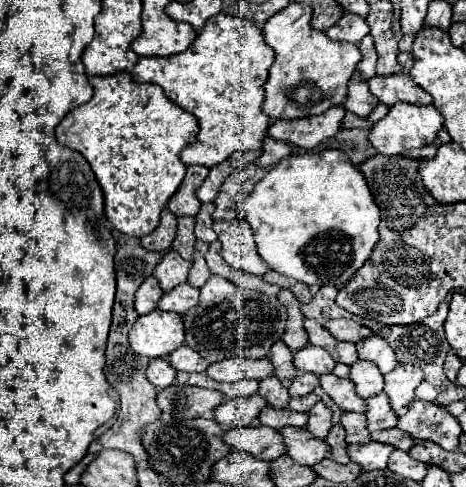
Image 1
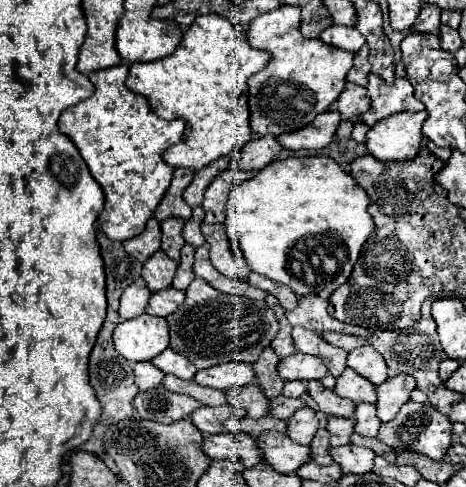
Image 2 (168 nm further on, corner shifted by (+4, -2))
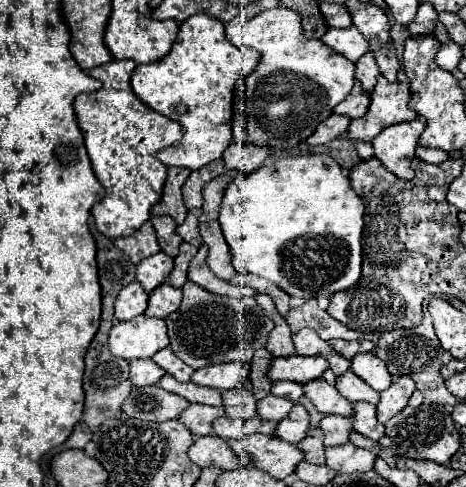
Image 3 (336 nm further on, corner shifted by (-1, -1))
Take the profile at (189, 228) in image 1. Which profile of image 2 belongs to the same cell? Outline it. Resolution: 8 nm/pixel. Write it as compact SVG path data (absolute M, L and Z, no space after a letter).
M168 218L160 222L160 230L162 230L162 248L160 250L176 262L180 260L180 248L186 244L182 238L182 226L184 226L184 220L180 218Z

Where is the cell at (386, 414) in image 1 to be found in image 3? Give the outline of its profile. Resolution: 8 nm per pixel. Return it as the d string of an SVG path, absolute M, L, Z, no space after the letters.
M355 403L353 405L355 415L353 415L353 429L373 441L377 441L383 433L385 433L385 425L377 421L377 413L375 413L375 405L371 403Z

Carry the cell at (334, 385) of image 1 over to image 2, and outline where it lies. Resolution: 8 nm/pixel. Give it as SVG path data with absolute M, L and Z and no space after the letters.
M308 382L308 394L316 400L320 412L326 416L342 416L342 418L352 418L354 416L354 402L336 396L332 390L324 388L322 382Z

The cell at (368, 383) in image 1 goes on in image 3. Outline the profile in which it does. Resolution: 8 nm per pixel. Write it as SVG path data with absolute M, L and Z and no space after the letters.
M347 371L343 375L337 377L337 385L339 393L349 399L351 403L357 403L357 401L367 401L367 403L373 403L377 405L379 403L379 391L371 389L363 379L359 379L353 371Z

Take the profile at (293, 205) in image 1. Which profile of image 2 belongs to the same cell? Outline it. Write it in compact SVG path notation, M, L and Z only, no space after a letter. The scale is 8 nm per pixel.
M290 156L274 160L256 176L232 188L226 204L226 230L234 250L252 272L268 276L274 282L282 282L300 296L320 294L322 290L334 292L348 280L352 266L360 256L362 244L374 230L374 220L366 208L366 192L332 158Z

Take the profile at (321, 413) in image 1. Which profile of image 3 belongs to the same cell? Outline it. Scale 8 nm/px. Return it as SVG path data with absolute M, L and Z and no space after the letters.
M295 403L289 417L279 421L275 435L287 443L299 443L307 435L307 429L309 429L309 413L305 407Z

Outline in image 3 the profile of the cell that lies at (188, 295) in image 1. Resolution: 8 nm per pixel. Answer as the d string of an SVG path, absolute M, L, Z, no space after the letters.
M163 283L161 287L157 287L155 291L149 293L149 307L147 307L145 315L165 319L167 315L171 315L173 311L179 309L181 295L183 295L181 289L169 285L169 283Z

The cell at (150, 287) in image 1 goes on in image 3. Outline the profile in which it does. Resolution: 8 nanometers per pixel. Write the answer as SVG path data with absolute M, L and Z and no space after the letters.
M139 281L123 287L115 301L115 317L119 321L129 321L141 315L147 309L147 299L149 299L149 293L143 289Z

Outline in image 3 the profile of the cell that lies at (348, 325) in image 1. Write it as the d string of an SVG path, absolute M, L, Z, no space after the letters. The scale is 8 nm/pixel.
M333 339L329 341L331 347L341 353L343 357L347 359L353 359L357 353L367 353L367 351L373 351L373 343L371 341L345 341L345 339Z

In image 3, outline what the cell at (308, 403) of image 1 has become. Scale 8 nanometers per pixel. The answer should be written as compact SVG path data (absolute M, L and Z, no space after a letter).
M267 395L265 399L261 399L257 403L257 415L265 421L281 421L285 419L295 403L291 403L285 397L277 397L277 395Z

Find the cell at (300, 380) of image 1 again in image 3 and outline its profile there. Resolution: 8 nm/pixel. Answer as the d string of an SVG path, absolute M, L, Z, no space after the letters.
M275 381L271 393L297 403L297 399L303 395L303 385L301 383L291 383L291 381Z

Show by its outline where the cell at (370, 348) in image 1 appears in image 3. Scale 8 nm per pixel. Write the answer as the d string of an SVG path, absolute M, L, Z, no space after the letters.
M373 351L357 353L351 359L351 371L377 391L385 391L391 385L391 375L389 375L385 363Z

